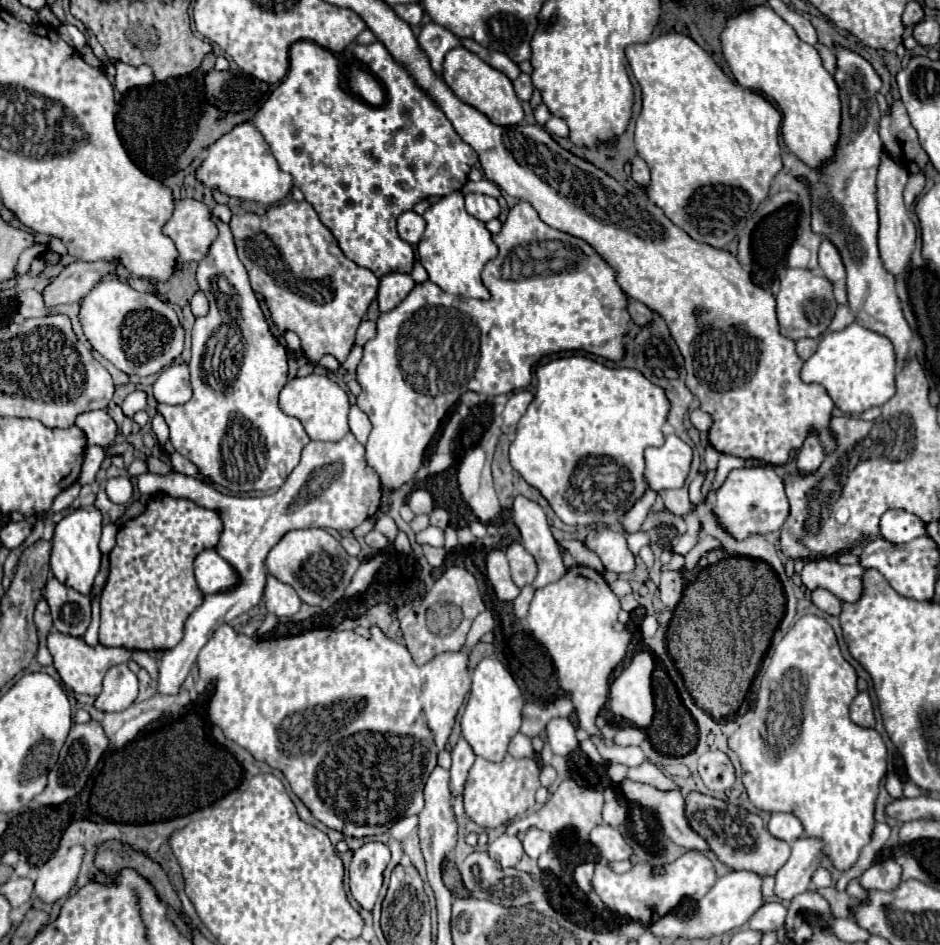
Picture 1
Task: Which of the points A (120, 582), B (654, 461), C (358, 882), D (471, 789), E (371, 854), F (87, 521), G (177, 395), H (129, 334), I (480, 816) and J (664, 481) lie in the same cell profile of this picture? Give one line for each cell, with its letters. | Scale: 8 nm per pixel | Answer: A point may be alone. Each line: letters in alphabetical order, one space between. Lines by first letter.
A
B J
C E
D I
F
G
H

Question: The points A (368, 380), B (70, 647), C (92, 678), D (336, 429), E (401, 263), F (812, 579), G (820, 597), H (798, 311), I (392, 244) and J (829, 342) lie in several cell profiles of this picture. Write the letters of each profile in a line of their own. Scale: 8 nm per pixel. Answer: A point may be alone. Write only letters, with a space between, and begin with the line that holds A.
A
B C
D
E I
F
G
H
J

